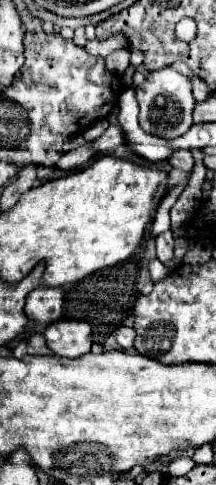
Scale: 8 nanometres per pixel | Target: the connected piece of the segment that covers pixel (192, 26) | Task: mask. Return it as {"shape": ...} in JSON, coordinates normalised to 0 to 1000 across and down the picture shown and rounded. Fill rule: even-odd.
{"shape":[[[852,37],[810,56],[815,74],[856,85],[889,85],[912,70],[907,45],[884,37]]]}

